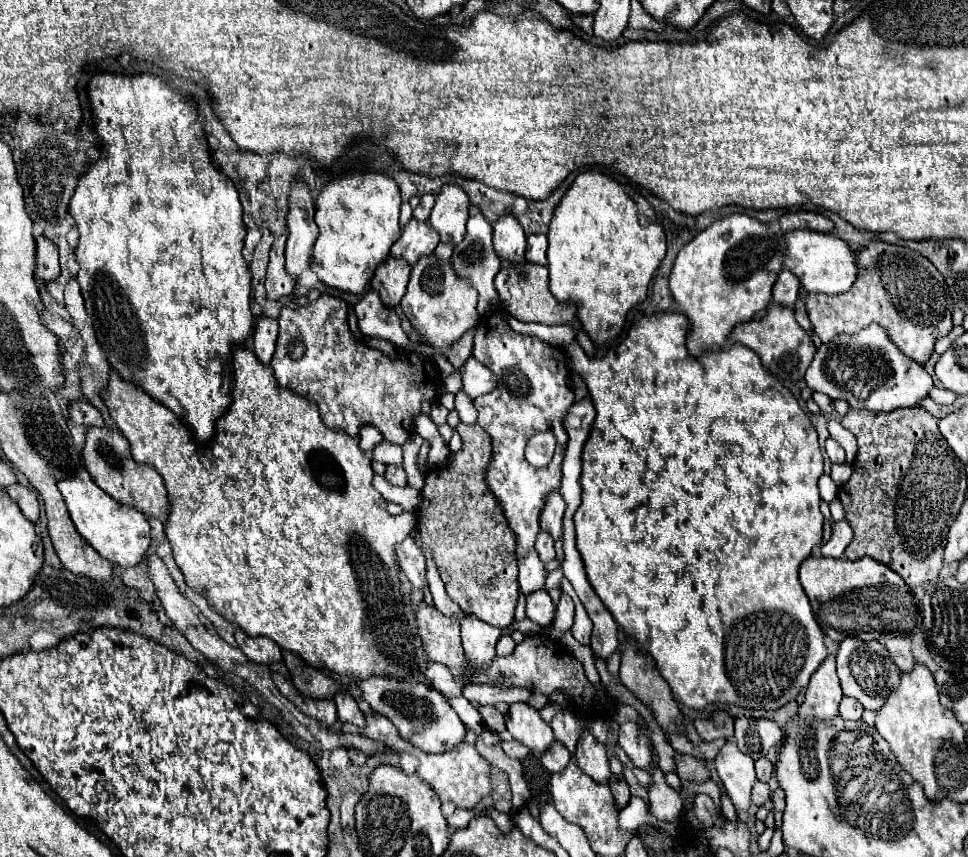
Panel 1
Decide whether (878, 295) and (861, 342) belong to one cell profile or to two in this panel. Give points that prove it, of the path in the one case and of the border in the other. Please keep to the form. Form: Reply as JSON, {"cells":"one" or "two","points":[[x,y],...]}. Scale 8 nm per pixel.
{"cells":"two","points":[[834,342],[841,334],[855,335],[873,324],[883,327],[885,334],[889,337],[889,342],[891,342]]}

